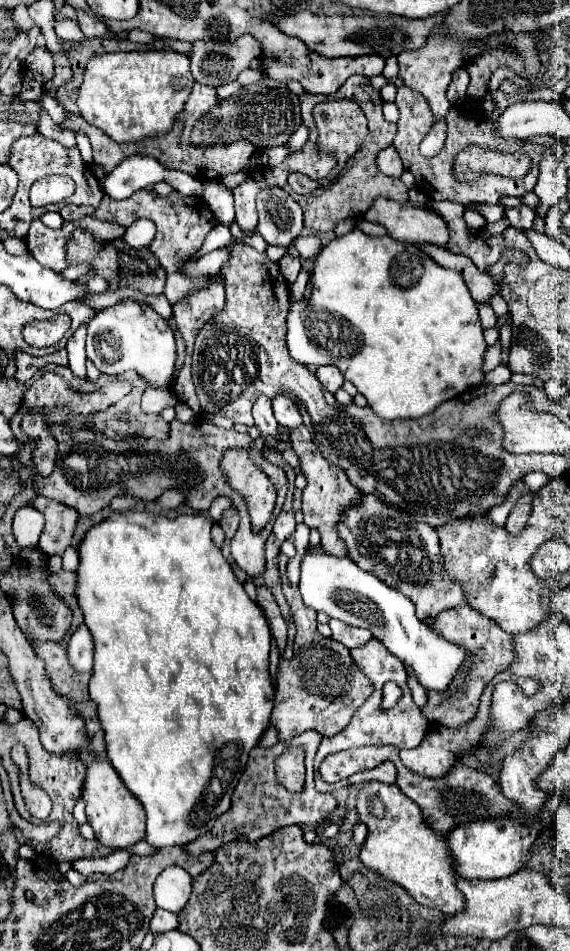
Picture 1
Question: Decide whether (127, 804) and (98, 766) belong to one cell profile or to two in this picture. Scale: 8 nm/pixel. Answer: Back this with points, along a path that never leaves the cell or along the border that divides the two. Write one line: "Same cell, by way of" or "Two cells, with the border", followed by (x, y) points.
Same cell, by way of (102, 794)

